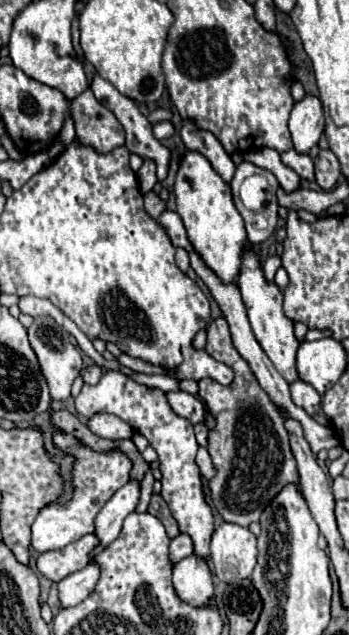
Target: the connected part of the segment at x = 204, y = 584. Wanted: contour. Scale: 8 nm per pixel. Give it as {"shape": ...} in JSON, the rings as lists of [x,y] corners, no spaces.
{"shape":[[[190,554],[182,562],[174,564],[174,588],[176,594],[192,606],[206,604],[214,596],[212,572],[206,558]]]}

